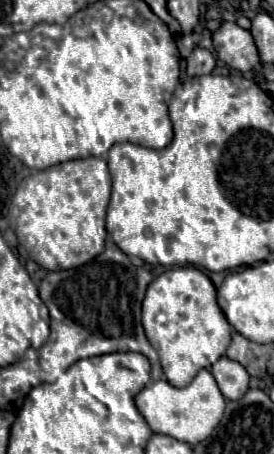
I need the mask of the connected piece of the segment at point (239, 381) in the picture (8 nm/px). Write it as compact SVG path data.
M220 357L212 365L212 375L214 375L222 395L228 401L242 399L244 393L248 391L248 383L250 383L248 371L244 371L244 367L240 367L240 363L236 363L228 357Z

